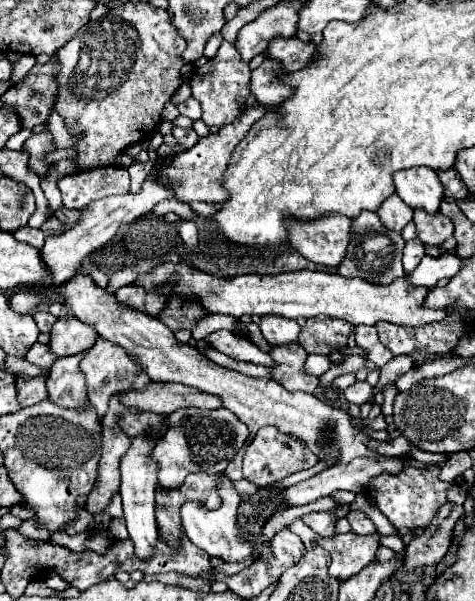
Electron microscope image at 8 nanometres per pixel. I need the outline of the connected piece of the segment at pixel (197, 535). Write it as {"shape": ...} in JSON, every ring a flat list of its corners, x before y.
{"shape":[[221,473,217,477,217,485,219,485,219,495,221,495,221,507,215,511,201,511,201,507,197,503,185,503,181,509,181,521,183,521,183,531,189,537,191,543,195,543,197,547,201,547,203,551,207,551,211,557,219,557,227,563,239,563,247,557,253,559,265,559,271,555,271,541,265,541,265,537,259,535,245,535,245,531,237,525,237,517,235,517,235,503,241,503,241,495,233,489,233,481]]}

